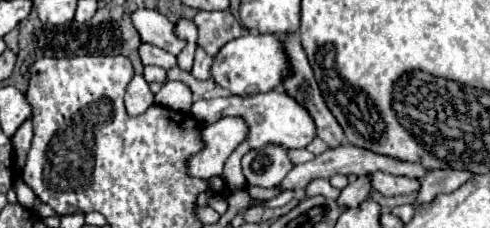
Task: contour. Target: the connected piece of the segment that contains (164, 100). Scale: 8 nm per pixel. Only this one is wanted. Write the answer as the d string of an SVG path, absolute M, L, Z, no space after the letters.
M166 82L162 90L156 94L156 104L188 114L192 106L192 92L182 82Z

